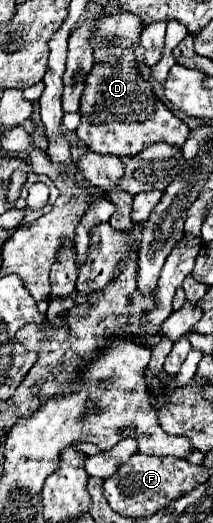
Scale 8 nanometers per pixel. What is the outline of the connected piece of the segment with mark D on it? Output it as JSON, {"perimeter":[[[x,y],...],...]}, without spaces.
{"perimeter":[[[131,48],[123,50],[119,62],[95,62],[85,80],[81,96],[81,124],[77,128],[79,140],[99,154],[131,156],[139,154],[153,142],[167,142],[183,146],[189,126],[177,118],[153,92],[153,86],[139,78],[137,60]]]}

